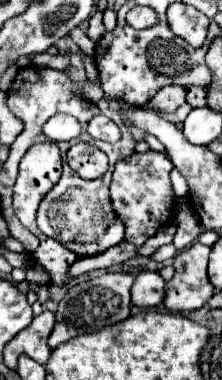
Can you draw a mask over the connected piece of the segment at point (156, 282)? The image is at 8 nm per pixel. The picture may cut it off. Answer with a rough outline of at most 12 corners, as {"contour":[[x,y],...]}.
{"contour":[[141,271],[131,287],[137,307],[153,307],[165,297],[159,273]]}

